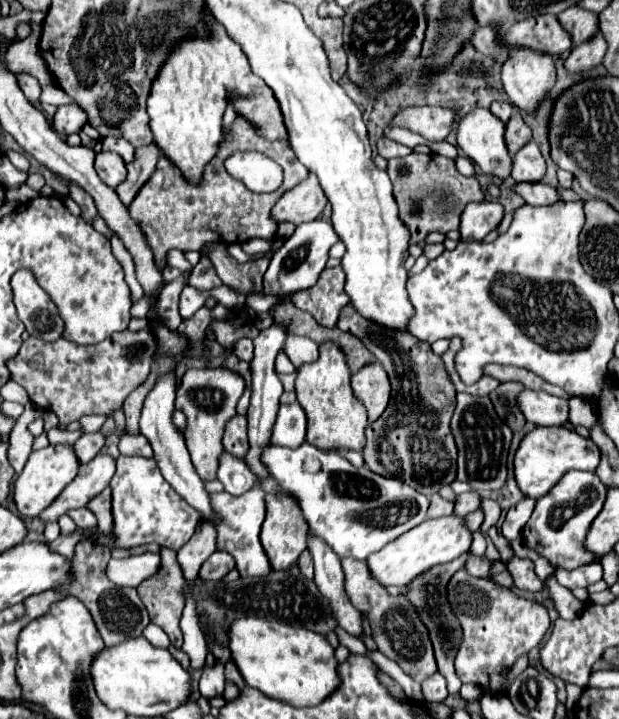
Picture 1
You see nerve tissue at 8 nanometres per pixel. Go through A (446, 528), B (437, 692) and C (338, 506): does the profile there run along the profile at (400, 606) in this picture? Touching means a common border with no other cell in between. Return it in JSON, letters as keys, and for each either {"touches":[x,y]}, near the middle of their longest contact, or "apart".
{"A":{"touches":[373,577]},"B":{"touches":[429,676]},"C":{"touches":[353,558]}}

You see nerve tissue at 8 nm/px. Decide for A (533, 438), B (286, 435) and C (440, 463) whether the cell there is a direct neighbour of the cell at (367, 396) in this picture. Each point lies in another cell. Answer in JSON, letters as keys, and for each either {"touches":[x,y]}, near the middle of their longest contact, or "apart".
{"A":"apart","B":"apart","C":{"touches":[390,390]}}

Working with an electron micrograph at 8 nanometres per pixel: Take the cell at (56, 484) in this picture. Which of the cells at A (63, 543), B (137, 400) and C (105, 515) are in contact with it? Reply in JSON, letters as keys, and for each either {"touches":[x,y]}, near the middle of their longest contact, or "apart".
{"A":"apart","B":"apart","C":"apart"}

